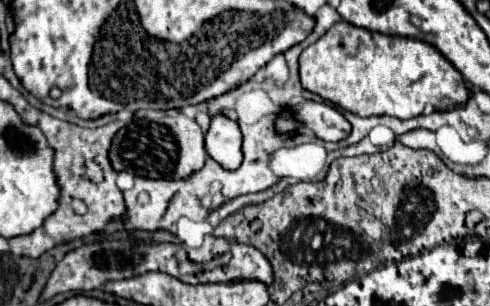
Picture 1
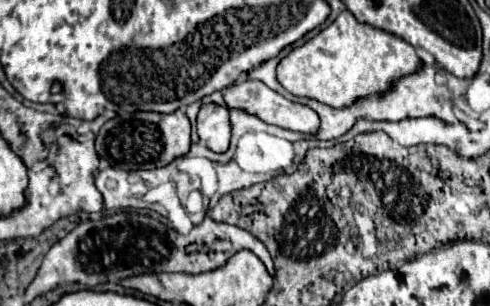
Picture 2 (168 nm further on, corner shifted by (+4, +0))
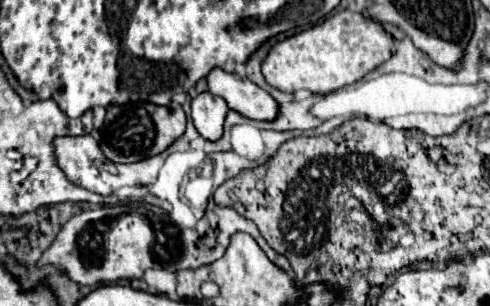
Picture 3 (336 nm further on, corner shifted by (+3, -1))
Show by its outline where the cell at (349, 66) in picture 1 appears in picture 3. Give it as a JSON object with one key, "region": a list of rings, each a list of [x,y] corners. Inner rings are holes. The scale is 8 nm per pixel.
{"region":[[[341,10],[309,30],[291,36],[273,46],[263,62],[265,80],[281,92],[309,90],[313,94],[331,94],[343,86],[359,82],[371,70],[393,56],[395,38],[385,26],[361,12]]]}

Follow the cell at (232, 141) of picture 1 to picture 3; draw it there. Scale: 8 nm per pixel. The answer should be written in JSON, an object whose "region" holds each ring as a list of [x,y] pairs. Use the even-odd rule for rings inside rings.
{"region":[[[211,92],[197,94],[191,102],[191,118],[195,122],[197,132],[205,140],[219,140],[223,136],[223,122],[229,112],[229,106],[223,98],[213,96]]]}

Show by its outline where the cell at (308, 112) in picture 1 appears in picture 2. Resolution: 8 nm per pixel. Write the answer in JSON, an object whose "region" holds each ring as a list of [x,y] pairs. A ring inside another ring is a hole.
{"region":[[[240,79],[240,81],[236,81],[232,87],[224,89],[224,103],[230,109],[242,109],[242,111],[246,111],[250,115],[256,115],[264,123],[278,125],[278,127],[284,127],[284,129],[302,131],[302,133],[310,133],[310,135],[314,135],[316,129],[318,129],[318,115],[312,109],[308,109],[308,107],[304,107],[300,103],[288,101],[286,97],[278,95],[276,91],[272,91],[270,87],[266,87],[260,81],[252,81],[252,79]]]}

